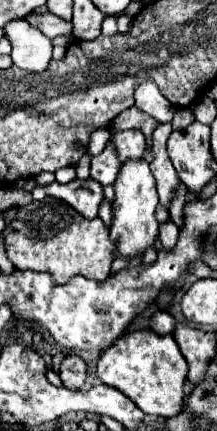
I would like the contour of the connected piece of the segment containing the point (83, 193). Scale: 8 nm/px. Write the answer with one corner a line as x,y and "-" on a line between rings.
92,178
86,180
72,180
68,184
52,182
46,186
36,186
32,190
34,200
42,200
42,196
54,196
64,202
68,202
74,210
78,210
84,218
96,218
98,216
98,206
104,198
104,188

